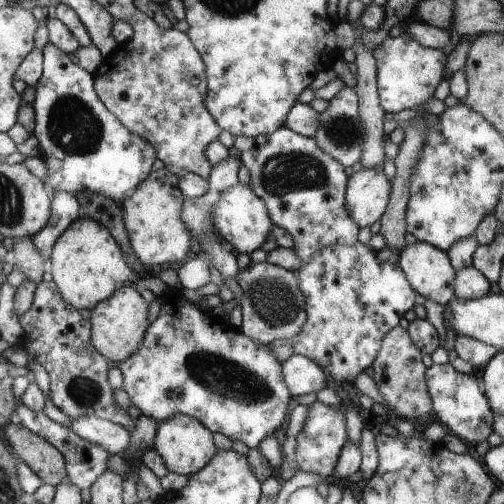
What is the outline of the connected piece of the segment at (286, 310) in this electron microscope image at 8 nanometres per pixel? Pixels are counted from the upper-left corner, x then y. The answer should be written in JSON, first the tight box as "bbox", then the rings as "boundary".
{"bbox":[235,260,307,344],"boundary":[[[251,260],[246,268],[239,270],[235,278],[242,288],[242,295],[238,297],[242,311],[242,325],[239,329],[244,334],[270,344],[274,340],[291,341],[302,332],[307,321],[306,299],[300,290],[298,275],[293,270],[268,260]]]}

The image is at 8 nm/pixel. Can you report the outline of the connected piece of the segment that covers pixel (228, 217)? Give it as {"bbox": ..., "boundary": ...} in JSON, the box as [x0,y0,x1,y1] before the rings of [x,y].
{"bbox":[215,183,273,254],"boundary":[[[238,183],[220,193],[215,209],[215,228],[222,240],[228,240],[239,254],[250,254],[262,249],[273,230],[270,210],[266,203],[252,190],[252,187]]]}

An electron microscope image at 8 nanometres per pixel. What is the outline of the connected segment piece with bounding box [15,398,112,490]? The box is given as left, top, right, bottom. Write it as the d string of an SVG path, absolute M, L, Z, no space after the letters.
M17 398L15 421L28 427L28 430L31 430L34 434L47 439L52 446L55 446L63 453L63 457L66 459L67 480L75 484L79 489L84 490L84 488L91 487L109 469L109 456L112 455L109 450L106 450L102 445L94 444L78 436L70 428L67 429L52 421L44 412L32 412L29 408L26 408L25 404L22 404L20 398Z

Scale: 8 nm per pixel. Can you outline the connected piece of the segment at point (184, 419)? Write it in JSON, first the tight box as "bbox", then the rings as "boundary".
{"bbox":[153,414,217,477],"boundary":[[[175,414],[158,423],[153,445],[164,459],[169,471],[189,477],[208,466],[217,453],[210,431],[198,419],[185,414]]]}

